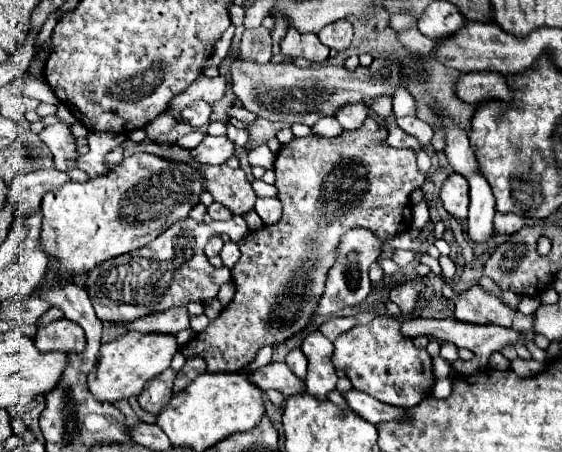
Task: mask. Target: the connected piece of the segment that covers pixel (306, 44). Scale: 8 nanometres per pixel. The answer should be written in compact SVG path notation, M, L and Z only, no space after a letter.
M288 29L286 37L280 41L282 55L286 57L304 57L312 63L326 61L330 55L330 49L320 43L318 35L314 33L300 33L298 29Z

